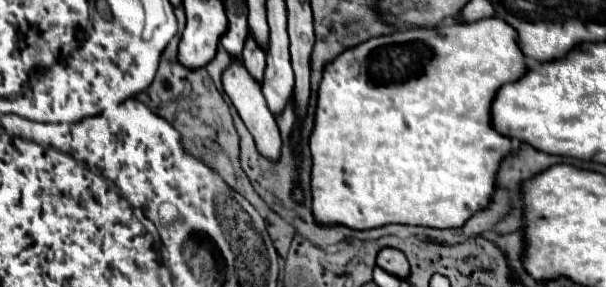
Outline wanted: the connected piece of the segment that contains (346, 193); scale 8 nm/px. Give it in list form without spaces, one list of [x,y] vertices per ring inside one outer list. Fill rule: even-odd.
[[[483,18],[477,22],[463,22],[451,26],[435,26],[435,28],[405,28],[395,30],[393,34],[371,38],[359,46],[353,46],[339,54],[333,62],[329,62],[323,70],[323,80],[319,84],[319,100],[315,114],[315,128],[309,140],[313,154],[313,214],[319,224],[345,224],[355,230],[377,228],[385,224],[417,224],[417,226],[433,226],[433,228],[461,228],[473,214],[485,210],[495,192],[497,172],[501,162],[515,152],[513,140],[499,134],[491,124],[491,104],[497,96],[499,88],[507,82],[515,82],[523,78],[527,72],[525,54],[517,42],[517,32],[503,18]]]

